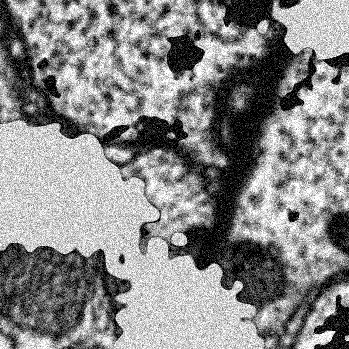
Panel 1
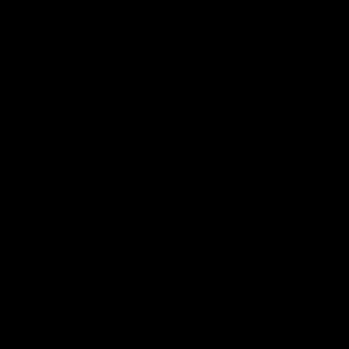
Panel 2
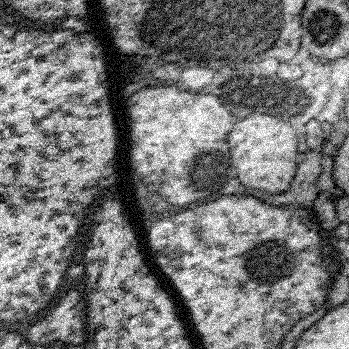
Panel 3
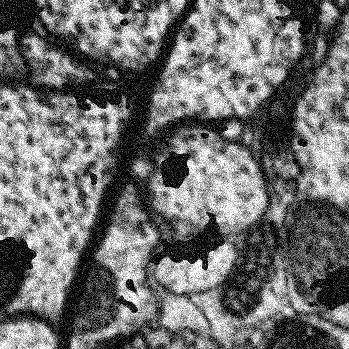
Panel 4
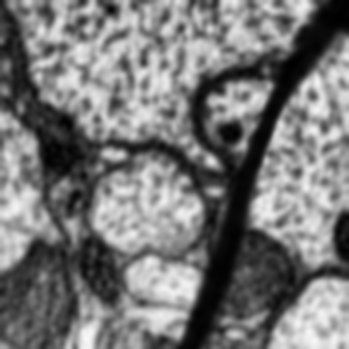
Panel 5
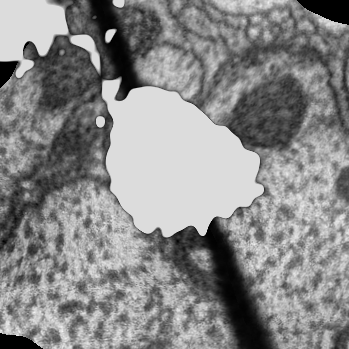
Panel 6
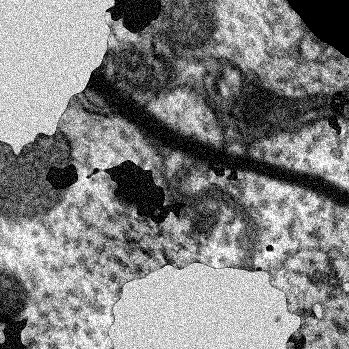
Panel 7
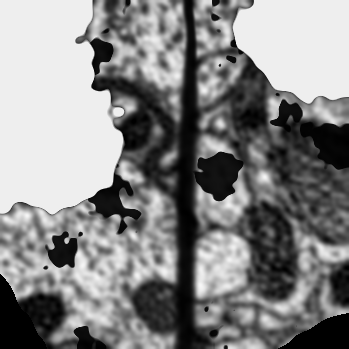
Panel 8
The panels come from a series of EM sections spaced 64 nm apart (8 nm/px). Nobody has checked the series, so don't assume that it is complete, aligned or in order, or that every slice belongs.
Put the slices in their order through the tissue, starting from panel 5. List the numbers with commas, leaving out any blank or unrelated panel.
5, 7, 4, 1, 6, 8, 3

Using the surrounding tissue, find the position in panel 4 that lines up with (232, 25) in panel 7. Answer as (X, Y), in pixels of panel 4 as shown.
(332, 189)

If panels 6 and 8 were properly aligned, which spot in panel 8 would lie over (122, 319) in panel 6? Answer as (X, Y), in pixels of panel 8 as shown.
(147, 9)

